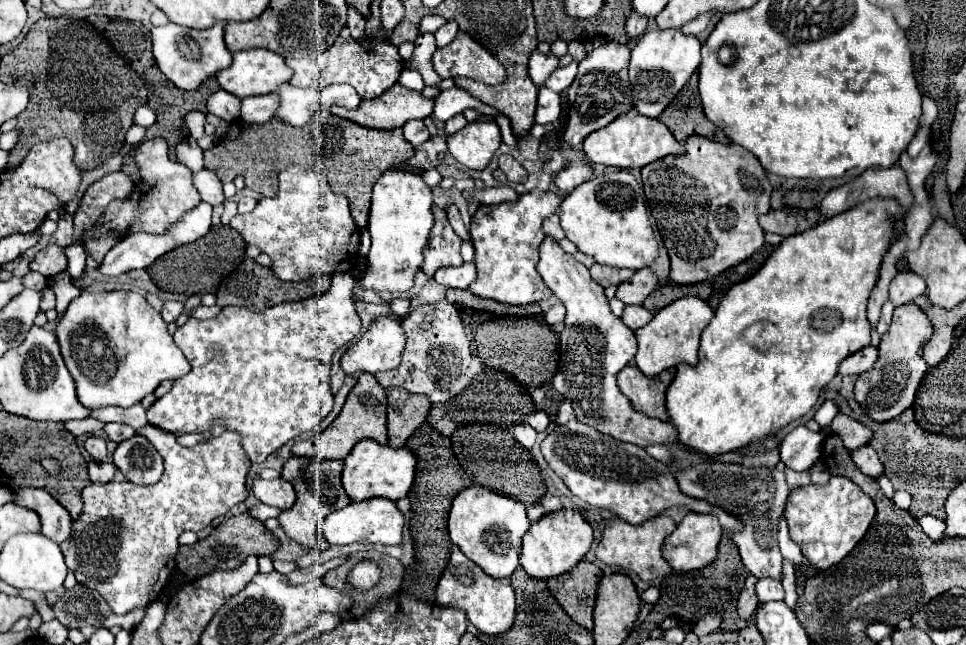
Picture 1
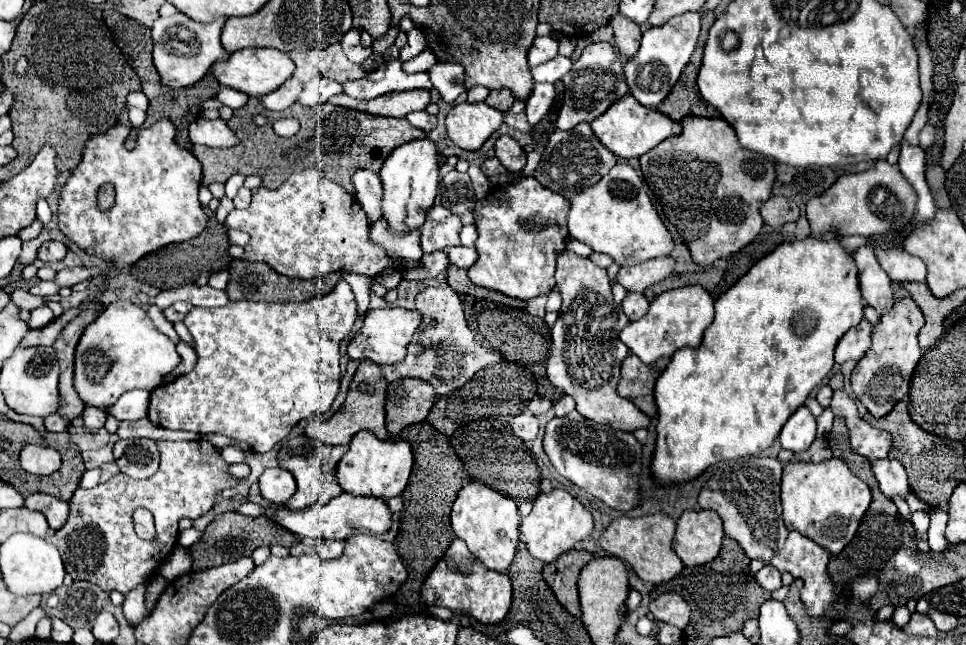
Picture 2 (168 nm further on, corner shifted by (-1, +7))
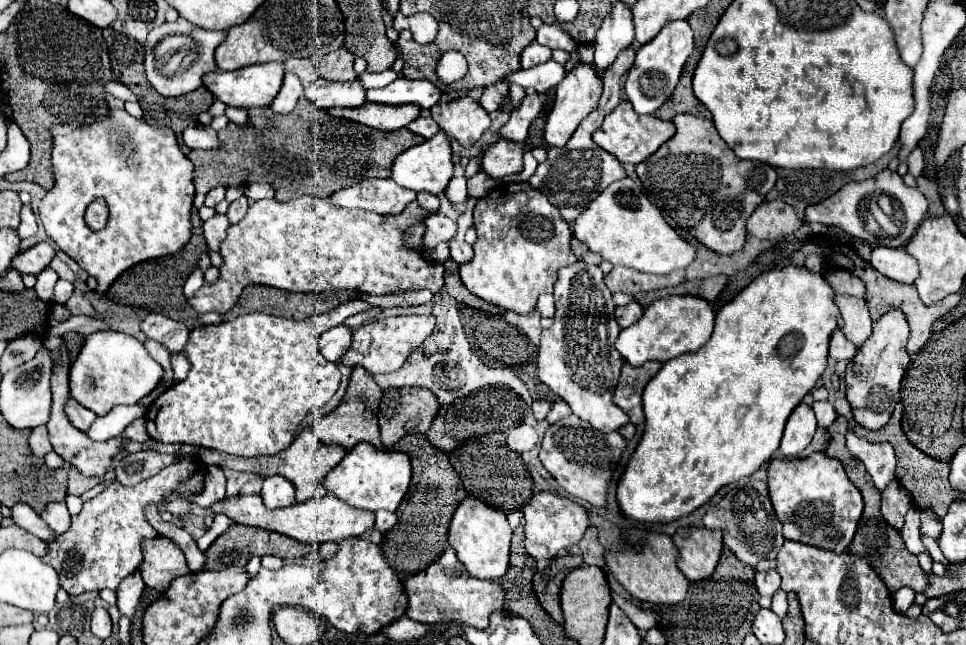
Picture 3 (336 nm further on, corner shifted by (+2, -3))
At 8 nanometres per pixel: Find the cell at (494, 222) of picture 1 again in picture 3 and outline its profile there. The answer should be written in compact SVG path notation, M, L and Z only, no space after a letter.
M503 183L487 193L475 205L473 225L479 237L473 243L473 259L459 265L461 281L473 295L507 311L533 311L541 293L553 293L557 271L577 261L569 247L569 225L561 219L557 207L529 183Z

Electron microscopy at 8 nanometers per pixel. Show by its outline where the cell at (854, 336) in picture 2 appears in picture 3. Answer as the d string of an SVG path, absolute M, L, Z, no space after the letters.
M833 331L831 333L831 339L829 339L829 357L835 359L835 361L841 361L841 359L853 359L857 349L853 349L853 345L841 337L839 331Z

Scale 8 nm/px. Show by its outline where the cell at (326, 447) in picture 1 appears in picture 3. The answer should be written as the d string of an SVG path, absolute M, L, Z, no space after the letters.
M353 367L349 387L345 391L343 401L329 415L319 419L319 423L315 425L317 435L323 439L323 443L329 443L329 445L337 443L337 445L343 445L347 451L353 449L361 441L367 441L375 445L377 449L383 449L383 443L379 437L379 425L377 425L379 399L381 399L381 389L373 381L373 375L367 373L363 367Z

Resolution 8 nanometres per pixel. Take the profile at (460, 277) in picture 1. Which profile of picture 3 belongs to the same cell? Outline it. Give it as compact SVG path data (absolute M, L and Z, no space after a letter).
M453 239L449 245L451 245L451 257L453 257L459 265L461 265L461 263L467 263L467 261L473 257L473 247L467 245L465 241L459 243L459 241Z

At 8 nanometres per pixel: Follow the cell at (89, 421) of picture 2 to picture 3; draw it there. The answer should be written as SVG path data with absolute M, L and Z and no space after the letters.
M67 399L67 403L65 403L65 415L67 415L67 419L71 421L71 425L73 427L77 427L79 431L87 431L89 429L89 425L95 421L95 413L93 411L89 411L89 409L85 409L83 405L79 405L75 399Z

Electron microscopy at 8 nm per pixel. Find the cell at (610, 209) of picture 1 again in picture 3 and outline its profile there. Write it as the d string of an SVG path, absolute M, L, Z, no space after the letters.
M629 177L611 183L573 223L573 233L575 237L585 243L591 251L599 253L605 261L613 263L613 265L623 265L623 267L633 267L637 271L643 273L653 273L653 275L665 275L671 273L675 269L685 269L687 265L691 265L697 257L697 247L689 241L685 241L661 215L661 211L647 199L645 191L641 189L641 185Z

